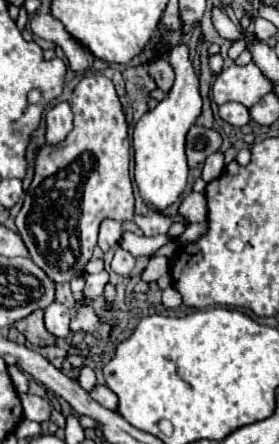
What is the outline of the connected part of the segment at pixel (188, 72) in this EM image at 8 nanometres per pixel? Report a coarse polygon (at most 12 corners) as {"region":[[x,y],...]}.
{"region":[[189,47],[175,83],[133,129],[135,181],[163,213],[185,189],[185,137],[201,115]]}

